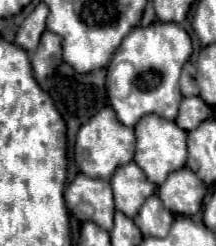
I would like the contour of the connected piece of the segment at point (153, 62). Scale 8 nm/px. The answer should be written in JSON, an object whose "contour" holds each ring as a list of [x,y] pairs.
{"contour":[[[155,22],[147,28],[137,26],[129,32],[129,36],[123,38],[119,48],[113,54],[113,60],[109,64],[109,70],[113,70],[119,62],[131,62],[135,66],[137,78],[131,84],[131,92],[125,98],[111,96],[109,102],[113,110],[117,112],[117,118],[125,126],[135,126],[137,120],[145,114],[157,114],[167,120],[177,118],[181,92],[179,92],[179,74],[183,64],[191,56],[191,38],[189,34],[175,22]]]}

